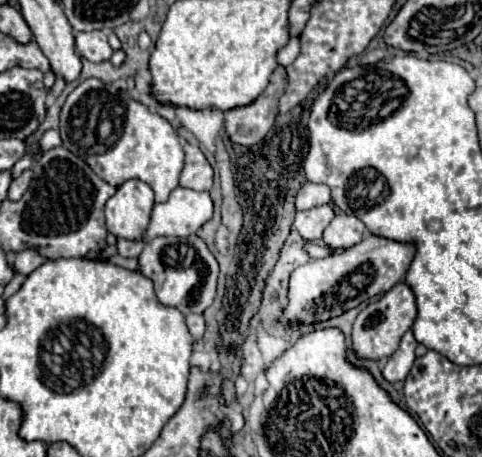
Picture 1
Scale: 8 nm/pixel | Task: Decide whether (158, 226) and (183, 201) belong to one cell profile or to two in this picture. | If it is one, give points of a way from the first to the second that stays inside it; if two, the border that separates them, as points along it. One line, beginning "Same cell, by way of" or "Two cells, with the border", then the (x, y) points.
Same cell, by way of (168, 215)

